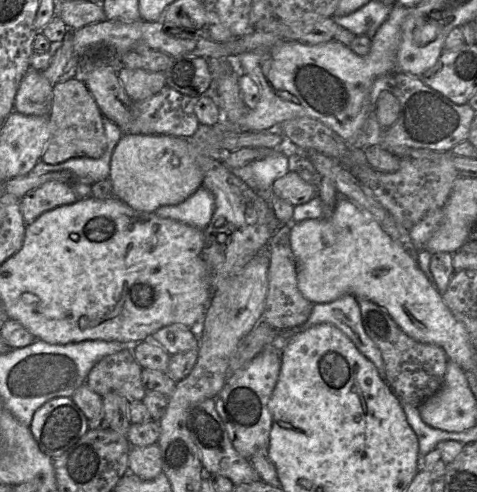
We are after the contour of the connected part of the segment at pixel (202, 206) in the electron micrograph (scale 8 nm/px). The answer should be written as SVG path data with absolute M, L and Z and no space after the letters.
M201 186L182 203L161 206L154 213L160 218L172 219L204 230L211 221L214 208L213 194Z

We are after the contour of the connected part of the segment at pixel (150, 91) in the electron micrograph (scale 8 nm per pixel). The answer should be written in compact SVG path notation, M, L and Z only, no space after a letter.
M121 67L118 78L132 102L146 100L161 91L166 85L164 72Z

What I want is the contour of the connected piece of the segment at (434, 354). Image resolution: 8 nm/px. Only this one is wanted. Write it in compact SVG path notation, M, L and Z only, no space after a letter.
M355 299L360 307L363 328L381 352L385 367L384 381L400 403L419 407L442 387L448 361L445 351L439 346L421 343L409 337L384 308L366 299Z

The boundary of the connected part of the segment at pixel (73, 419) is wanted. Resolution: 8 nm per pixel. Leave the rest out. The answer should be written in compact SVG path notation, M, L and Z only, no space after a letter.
M57 397L34 412L29 430L41 452L54 460L87 432L88 419L71 397Z

